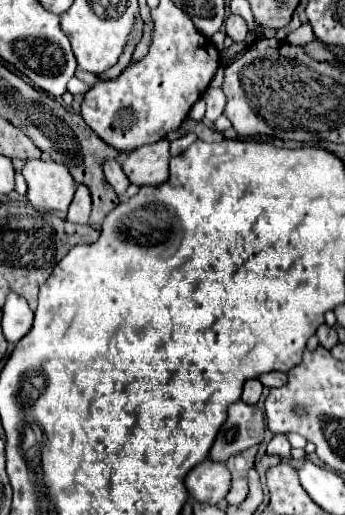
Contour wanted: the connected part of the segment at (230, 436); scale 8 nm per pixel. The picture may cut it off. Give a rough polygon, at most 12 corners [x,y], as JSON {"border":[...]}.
{"border":[[230,405],[208,457],[224,463],[262,443],[264,413]]}

